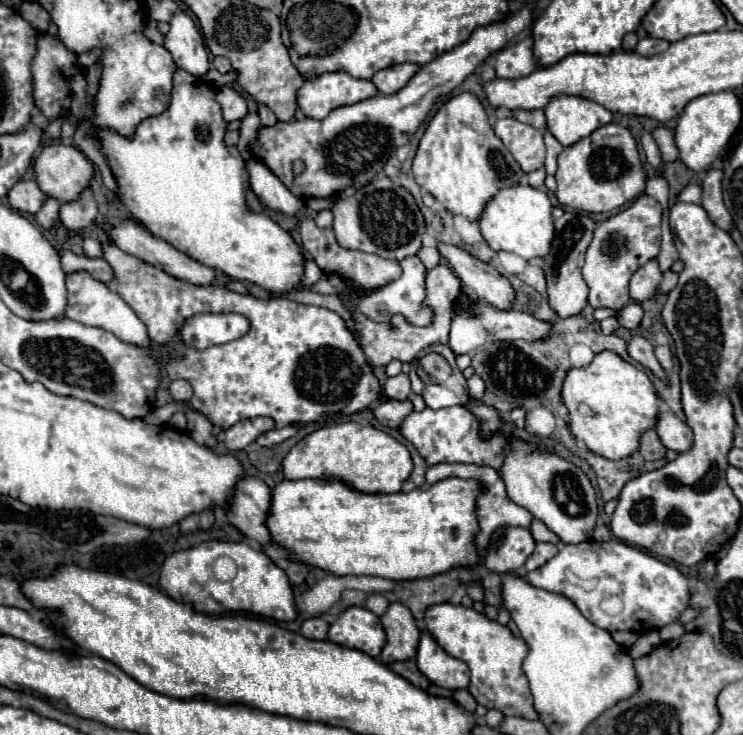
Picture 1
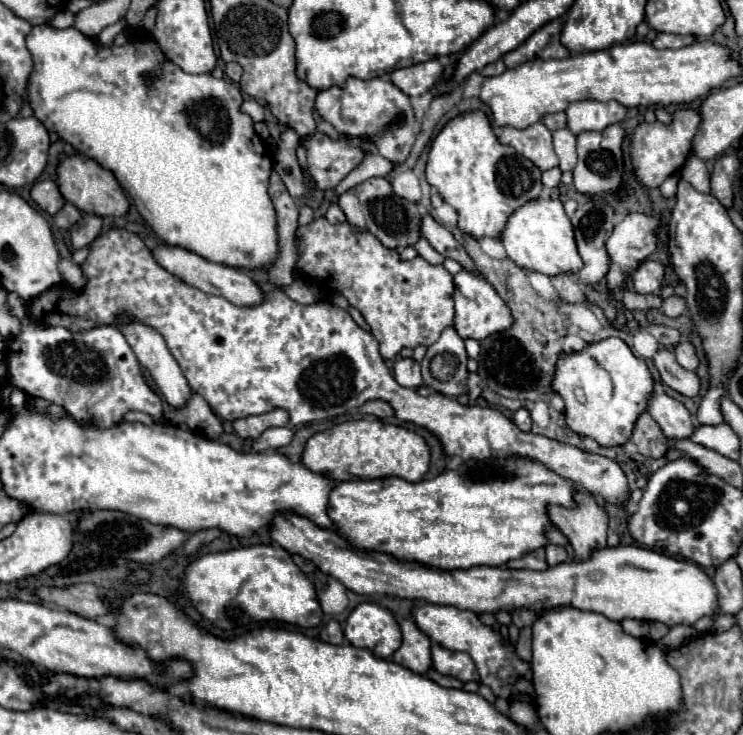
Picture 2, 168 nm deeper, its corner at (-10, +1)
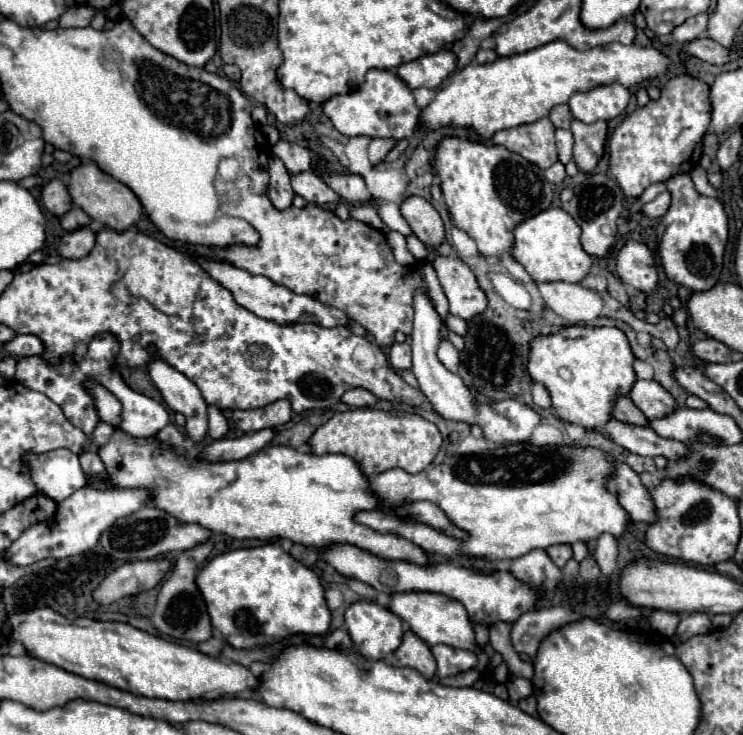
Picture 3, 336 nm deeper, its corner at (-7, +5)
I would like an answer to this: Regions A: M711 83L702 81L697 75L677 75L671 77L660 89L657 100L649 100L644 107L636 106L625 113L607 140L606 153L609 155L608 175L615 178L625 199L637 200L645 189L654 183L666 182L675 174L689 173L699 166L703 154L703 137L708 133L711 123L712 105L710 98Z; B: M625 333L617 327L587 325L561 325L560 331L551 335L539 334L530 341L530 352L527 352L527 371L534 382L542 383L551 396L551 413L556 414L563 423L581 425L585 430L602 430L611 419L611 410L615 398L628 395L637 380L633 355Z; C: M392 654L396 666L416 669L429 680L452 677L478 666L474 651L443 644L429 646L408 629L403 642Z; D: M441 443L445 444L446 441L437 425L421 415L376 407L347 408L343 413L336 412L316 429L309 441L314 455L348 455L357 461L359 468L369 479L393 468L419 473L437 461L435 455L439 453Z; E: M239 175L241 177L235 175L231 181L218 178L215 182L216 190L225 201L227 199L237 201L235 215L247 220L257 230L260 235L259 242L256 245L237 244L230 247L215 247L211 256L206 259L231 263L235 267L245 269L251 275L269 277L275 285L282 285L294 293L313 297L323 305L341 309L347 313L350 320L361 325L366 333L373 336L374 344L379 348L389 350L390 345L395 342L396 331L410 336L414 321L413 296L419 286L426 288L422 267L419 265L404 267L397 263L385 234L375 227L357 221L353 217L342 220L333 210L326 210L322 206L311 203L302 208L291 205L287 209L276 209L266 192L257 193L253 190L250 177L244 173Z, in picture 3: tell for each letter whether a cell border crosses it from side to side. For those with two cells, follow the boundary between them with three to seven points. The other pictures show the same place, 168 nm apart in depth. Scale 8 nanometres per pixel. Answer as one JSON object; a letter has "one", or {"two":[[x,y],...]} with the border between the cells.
{"A":"one","B":"one","C":{"two":[[430,646],[436,662],[435,674],[437,676]]},"D":"one","E":"one"}

